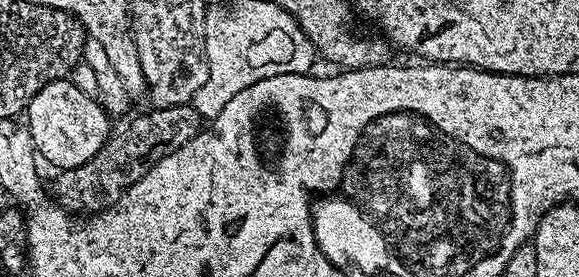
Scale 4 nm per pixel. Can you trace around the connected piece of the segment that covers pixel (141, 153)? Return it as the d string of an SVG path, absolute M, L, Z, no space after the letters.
M190 103L175 107L150 108L150 113L141 113L122 133L114 132L105 146L87 163L74 169L62 169L51 185L51 193L57 204L74 215L101 213L119 203L126 189L131 188L159 159L167 159L171 151L179 151L183 143L191 143L203 128L203 117L198 106Z

